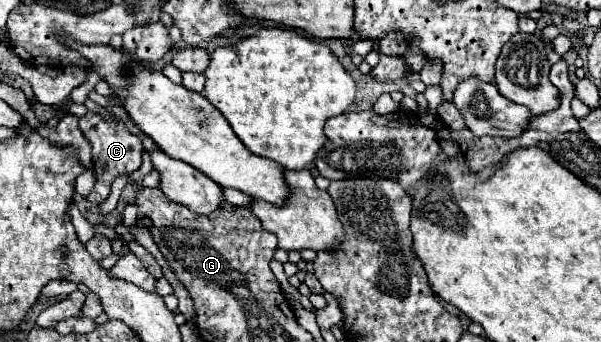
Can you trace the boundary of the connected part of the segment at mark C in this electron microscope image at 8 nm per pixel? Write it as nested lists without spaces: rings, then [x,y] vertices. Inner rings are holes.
[[[88,112],[84,118],[80,118],[80,130],[92,144],[92,162],[94,162],[94,174],[96,174],[96,184],[94,184],[92,192],[88,194],[88,200],[100,204],[108,198],[110,184],[114,182],[114,178],[118,174],[124,174],[124,172],[130,174],[140,168],[144,146],[142,146],[140,138],[130,134],[122,122],[118,122],[118,120],[106,122],[104,118],[100,118],[98,114],[92,114],[92,112]]]

